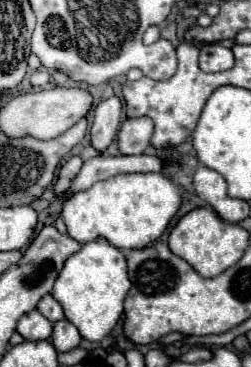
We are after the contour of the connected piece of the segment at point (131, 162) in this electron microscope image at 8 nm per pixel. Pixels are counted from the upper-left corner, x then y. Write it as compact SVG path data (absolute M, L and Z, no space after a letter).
M101 154L101 156L95 156L83 164L83 168L77 174L75 182L71 184L69 192L65 192L61 198L67 198L79 190L87 190L95 182L117 176L117 174L161 172L161 168L167 164L169 164L167 160L163 160L159 156L147 156L147 154L139 154L139 156L107 156L107 154Z

